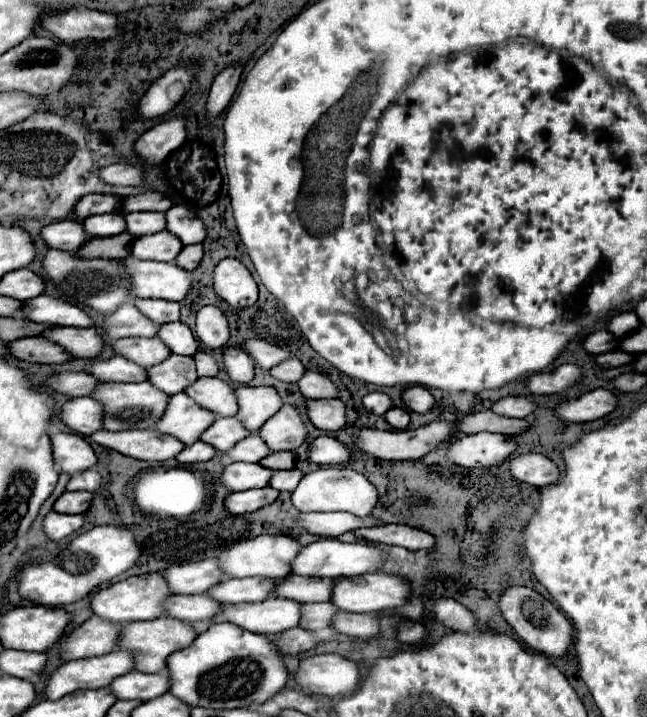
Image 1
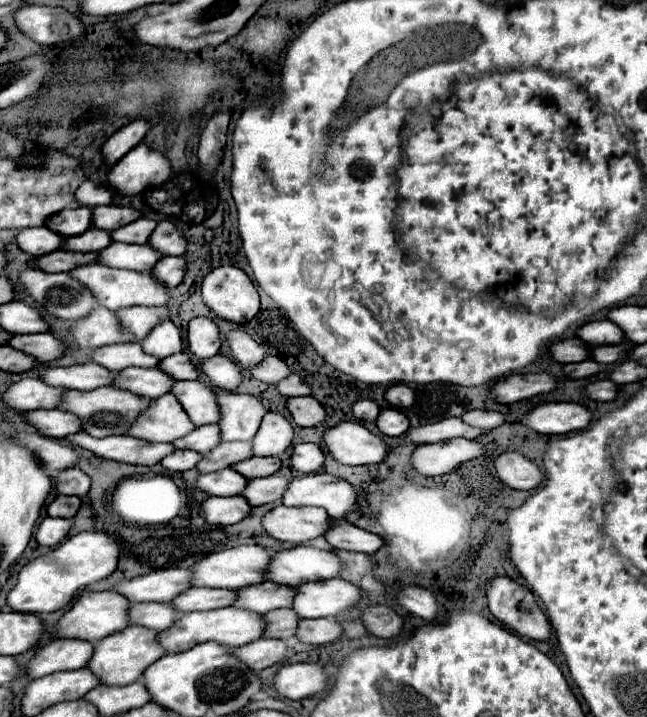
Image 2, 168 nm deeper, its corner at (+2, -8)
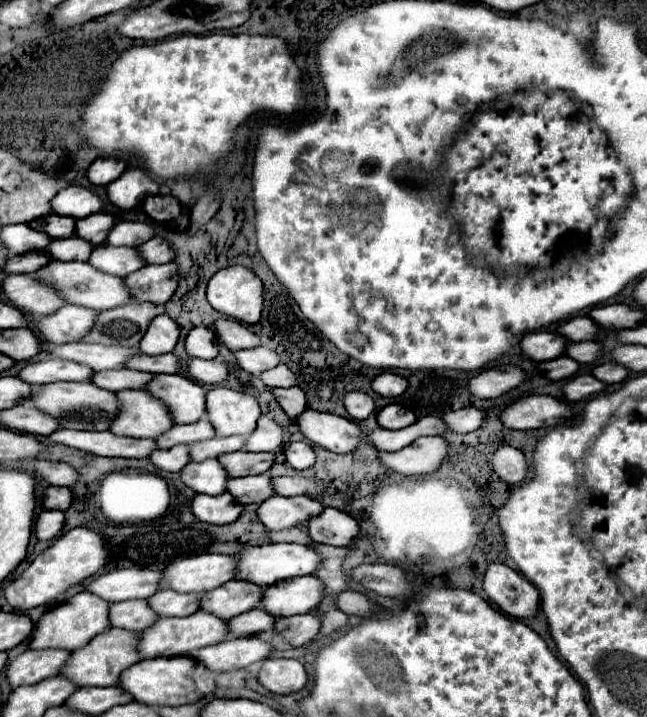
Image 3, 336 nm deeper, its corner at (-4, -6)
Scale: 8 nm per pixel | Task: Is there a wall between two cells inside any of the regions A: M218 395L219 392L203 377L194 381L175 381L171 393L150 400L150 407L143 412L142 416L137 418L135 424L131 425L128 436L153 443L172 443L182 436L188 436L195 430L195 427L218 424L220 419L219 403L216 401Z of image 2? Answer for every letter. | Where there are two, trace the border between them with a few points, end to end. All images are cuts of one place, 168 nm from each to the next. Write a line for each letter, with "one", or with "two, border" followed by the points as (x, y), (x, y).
A: two, border (172, 392), (188, 418), (196, 426)

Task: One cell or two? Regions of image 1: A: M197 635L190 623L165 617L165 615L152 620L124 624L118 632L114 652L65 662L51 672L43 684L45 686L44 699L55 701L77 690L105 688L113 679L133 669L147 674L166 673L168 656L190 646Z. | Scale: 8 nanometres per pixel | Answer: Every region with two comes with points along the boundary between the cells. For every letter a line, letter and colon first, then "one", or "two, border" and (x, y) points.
A: two, border (116, 649), (127, 650), (133, 656), (134, 668)

